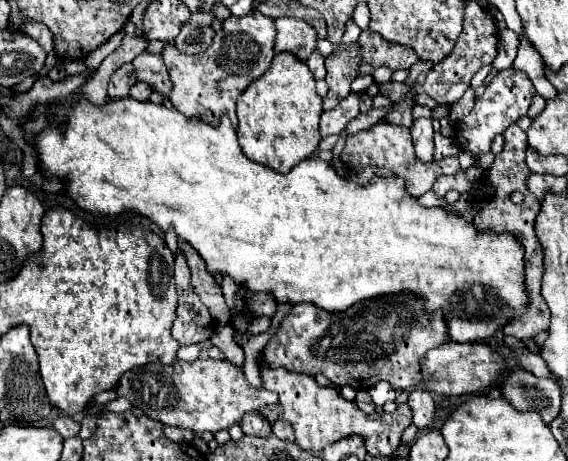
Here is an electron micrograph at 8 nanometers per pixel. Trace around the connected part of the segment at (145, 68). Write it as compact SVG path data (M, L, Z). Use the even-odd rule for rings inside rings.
M148 51L138 55L132 63L136 68L137 79L140 82L150 84L154 90L162 92L164 98L170 98L172 82L168 78L168 70L163 62L161 54L152 54Z

